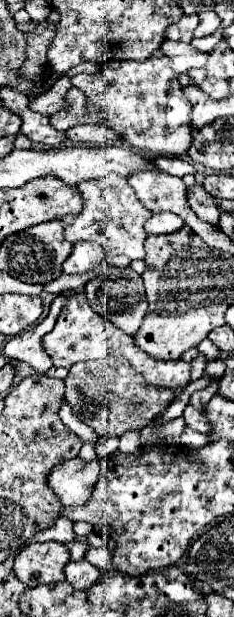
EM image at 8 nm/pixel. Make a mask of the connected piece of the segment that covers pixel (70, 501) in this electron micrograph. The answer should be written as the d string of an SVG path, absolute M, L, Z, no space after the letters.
M77 457L65 461L53 469L49 475L49 487L57 493L61 503L67 505L83 505L91 499L91 489L95 479L101 475L101 465L97 459L83 465Z

